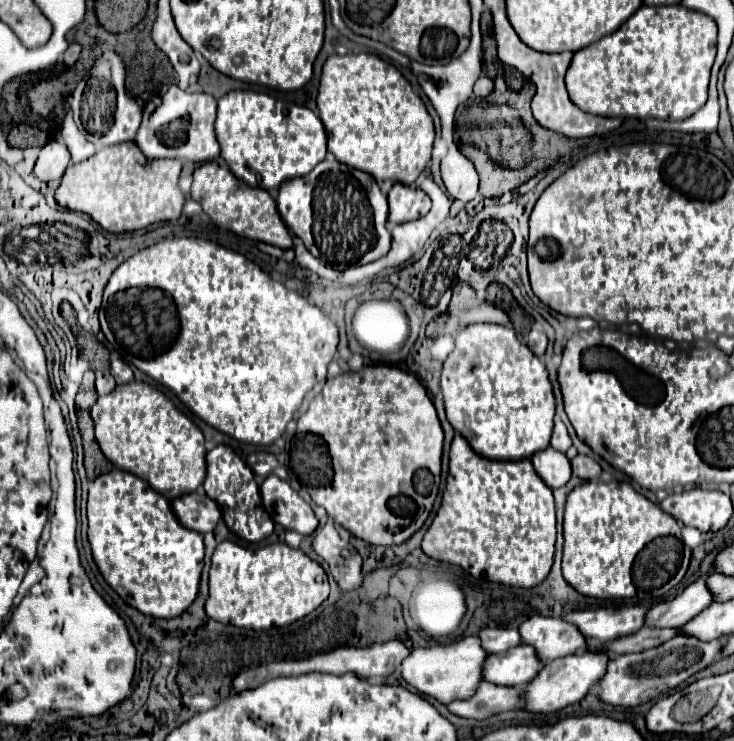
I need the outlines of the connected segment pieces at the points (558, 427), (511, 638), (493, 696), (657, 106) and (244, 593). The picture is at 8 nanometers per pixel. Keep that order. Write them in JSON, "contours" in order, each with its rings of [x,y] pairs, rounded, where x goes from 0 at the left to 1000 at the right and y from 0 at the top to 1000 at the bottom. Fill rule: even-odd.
{"contours":[[[[764,567],[756,570],[756,578],[753,578],[753,588],[751,588],[751,602],[762,610],[772,610],[772,605],[778,602],[778,588],[770,578],[770,572]]],[[[658,848],[653,853],[653,861],[655,861],[655,869],[658,869],[658,877],[666,885],[688,880],[688,877],[704,872],[707,864],[710,864],[707,853],[696,850],[696,848]]],[[[655,920],[639,945],[620,945],[609,950],[609,958],[628,969],[661,972],[683,961],[704,958],[710,950],[710,928],[691,928]]],[[[873,8],[843,40],[781,73],[770,111],[783,143],[816,157],[931,162],[963,138],[966,97],[974,81],[977,32],[958,16],[920,8]]],[[[307,729],[290,745],[279,826],[301,842],[364,850],[372,845],[391,845],[424,829],[446,804],[448,785],[443,769],[410,742],[399,742],[386,731],[328,737]]]]}

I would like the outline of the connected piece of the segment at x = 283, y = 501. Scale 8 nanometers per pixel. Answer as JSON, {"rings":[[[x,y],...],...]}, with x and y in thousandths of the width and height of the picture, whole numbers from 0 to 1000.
{"rings":[[[375,640],[364,642],[356,653],[356,675],[372,704],[383,707],[388,715],[421,723],[432,713],[432,699],[424,683],[394,656],[391,648],[380,648]]]}

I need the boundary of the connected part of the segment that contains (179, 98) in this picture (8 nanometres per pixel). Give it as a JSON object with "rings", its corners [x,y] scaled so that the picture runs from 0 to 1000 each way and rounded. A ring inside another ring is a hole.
{"rings":[[[236,113],[225,127],[198,140],[195,165],[187,178],[184,194],[203,216],[208,213],[244,213],[260,219],[293,216],[301,208],[290,175],[293,151],[296,151],[296,135],[287,127],[252,124]]]}

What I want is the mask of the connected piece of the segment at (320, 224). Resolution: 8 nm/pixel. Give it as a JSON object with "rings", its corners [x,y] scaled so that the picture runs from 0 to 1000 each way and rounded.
{"rings":[[[456,213],[440,216],[413,243],[391,243],[391,248],[383,248],[377,283],[391,308],[413,324],[416,335],[456,364],[511,354],[533,335],[533,316],[525,308],[527,265],[503,235],[475,227]]]}

